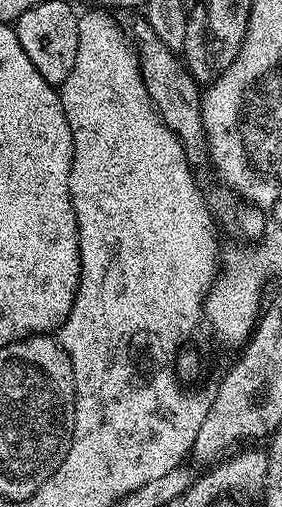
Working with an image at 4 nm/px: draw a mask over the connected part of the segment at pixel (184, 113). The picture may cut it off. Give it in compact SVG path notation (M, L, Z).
M139 23L135 29L134 40L140 41L137 45L137 56L139 59L139 70L143 76L145 89L155 107L159 118L167 124L181 139L185 147L187 161L192 167L199 167L199 164L208 160L207 136L201 119L201 89L194 77L187 71L187 66L165 43L157 39L157 35L146 23Z

